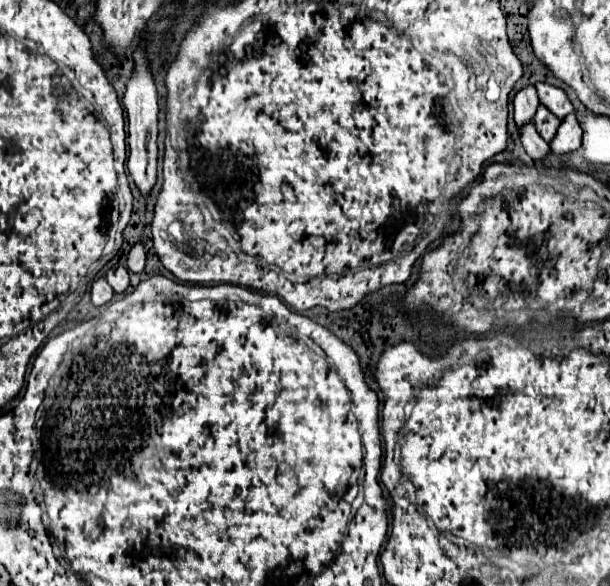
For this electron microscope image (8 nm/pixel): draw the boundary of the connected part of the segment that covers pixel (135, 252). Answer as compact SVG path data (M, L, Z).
M136 244L136 246L130 250L126 264L128 264L128 270L134 272L134 274L140 274L140 272L144 270L144 264L146 264L146 252L144 252L142 244Z

